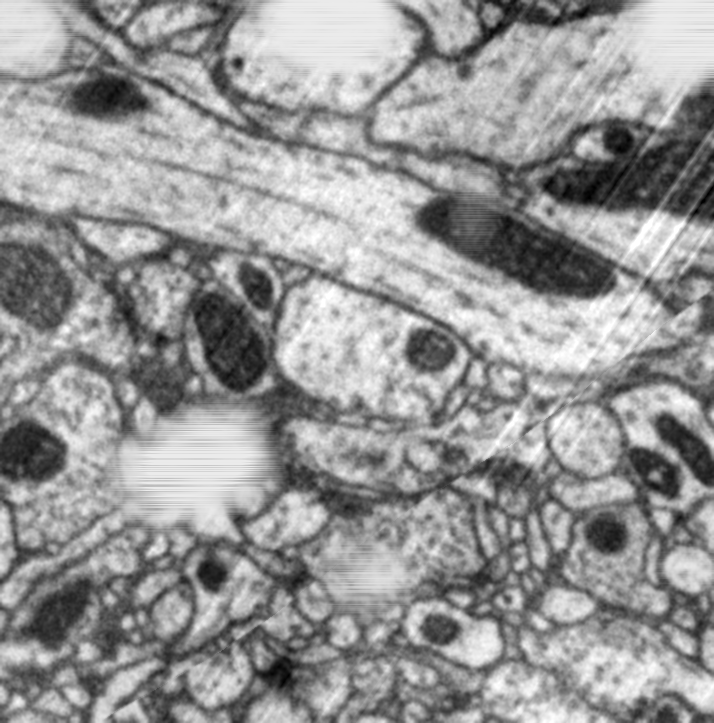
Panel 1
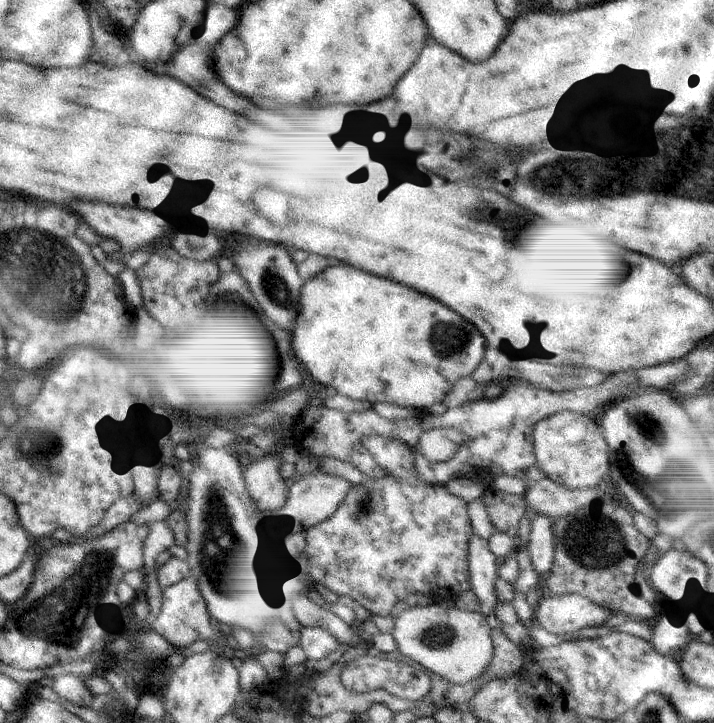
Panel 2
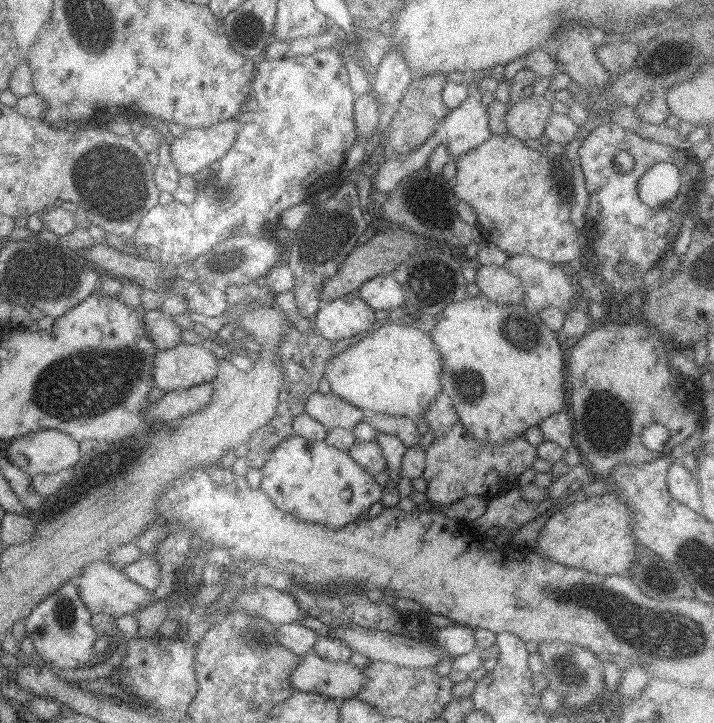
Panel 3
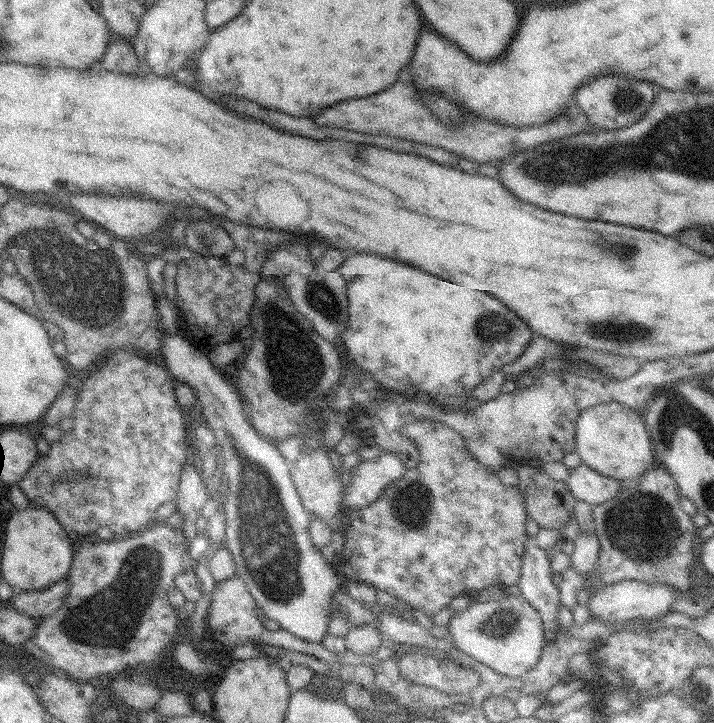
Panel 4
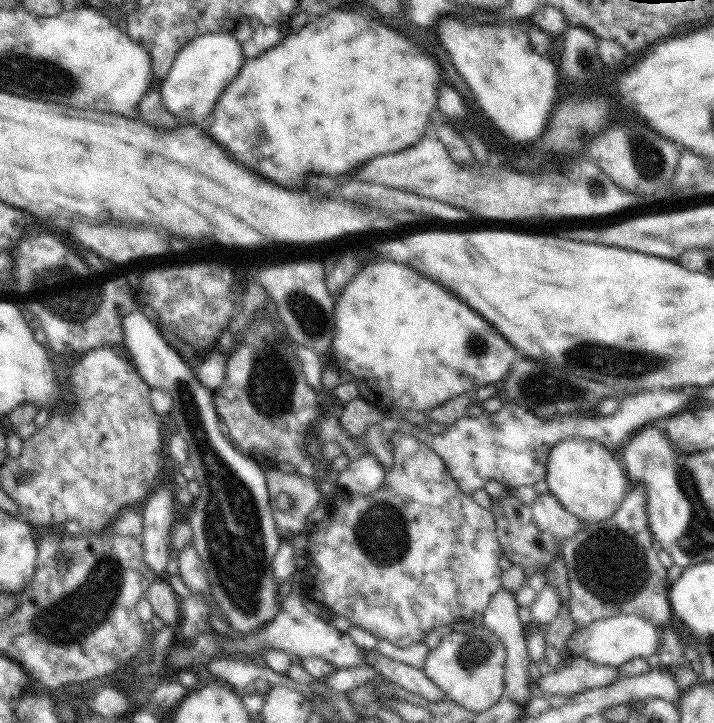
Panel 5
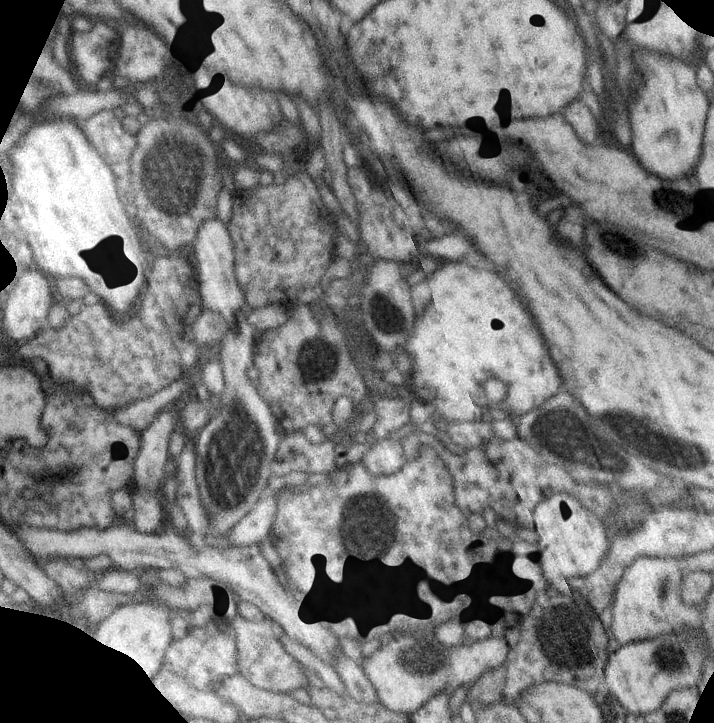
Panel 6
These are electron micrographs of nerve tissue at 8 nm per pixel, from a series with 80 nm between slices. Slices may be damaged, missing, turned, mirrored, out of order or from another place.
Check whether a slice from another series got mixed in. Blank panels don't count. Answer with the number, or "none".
3

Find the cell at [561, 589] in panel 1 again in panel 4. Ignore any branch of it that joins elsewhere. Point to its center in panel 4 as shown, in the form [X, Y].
[627, 600]

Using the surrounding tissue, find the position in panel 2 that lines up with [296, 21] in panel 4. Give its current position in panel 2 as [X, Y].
[293, 25]

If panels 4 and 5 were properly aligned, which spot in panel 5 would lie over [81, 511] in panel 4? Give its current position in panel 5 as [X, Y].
[51, 507]

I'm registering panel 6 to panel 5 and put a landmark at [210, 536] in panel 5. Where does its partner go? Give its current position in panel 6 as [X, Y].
[209, 458]

